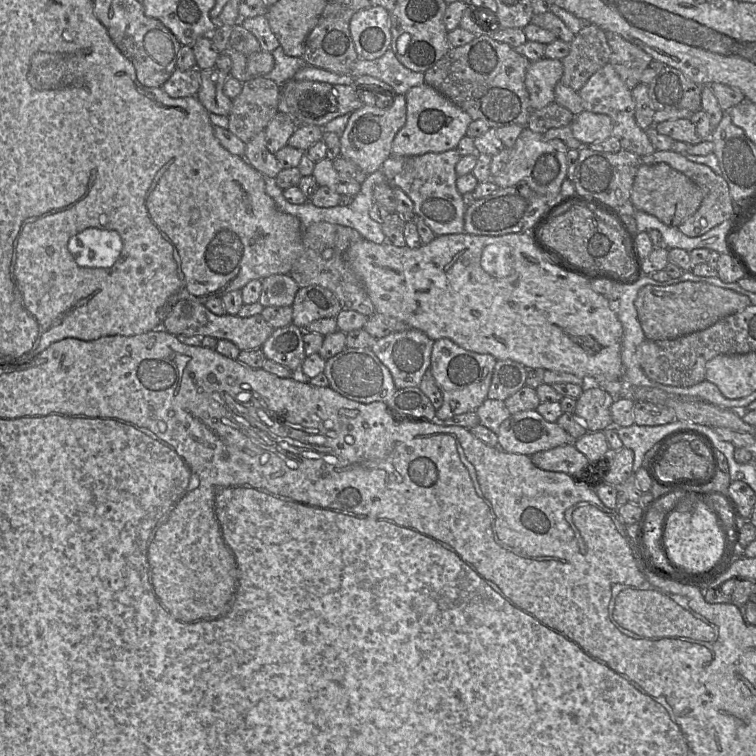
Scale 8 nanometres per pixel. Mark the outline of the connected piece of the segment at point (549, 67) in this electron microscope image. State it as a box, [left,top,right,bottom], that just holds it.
[525,58,562,110]

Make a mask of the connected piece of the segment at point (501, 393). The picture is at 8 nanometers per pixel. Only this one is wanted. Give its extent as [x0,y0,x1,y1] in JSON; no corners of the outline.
[487,359,528,400]

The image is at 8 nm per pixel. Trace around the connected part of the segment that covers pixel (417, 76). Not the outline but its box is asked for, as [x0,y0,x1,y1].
[351,49,425,95]

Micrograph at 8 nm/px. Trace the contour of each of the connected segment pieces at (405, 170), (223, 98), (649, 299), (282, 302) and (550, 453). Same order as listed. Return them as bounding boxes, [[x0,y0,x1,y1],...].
[[380,149,466,236],[195,69,232,116],[634,282,751,340],[259,274,299,306],[530,441,593,478]]

